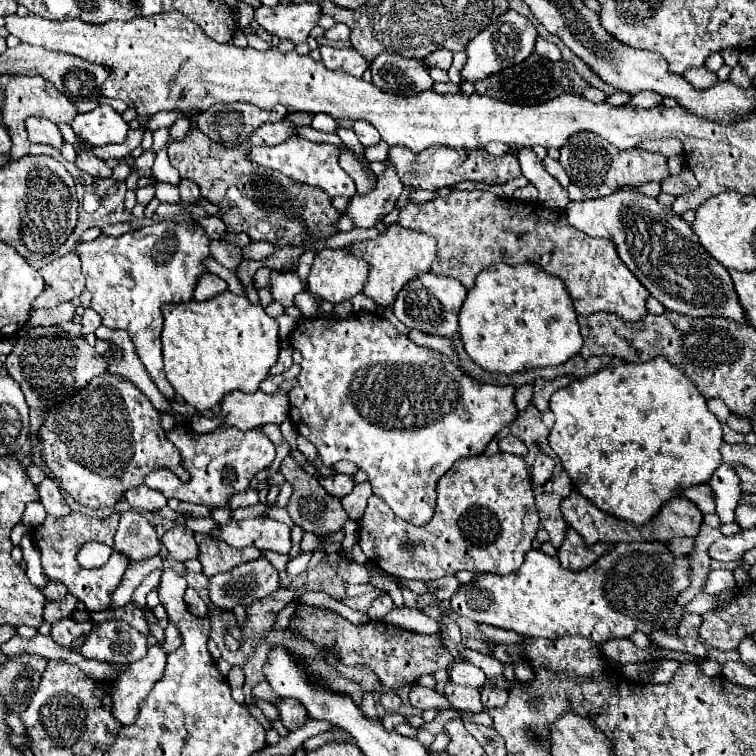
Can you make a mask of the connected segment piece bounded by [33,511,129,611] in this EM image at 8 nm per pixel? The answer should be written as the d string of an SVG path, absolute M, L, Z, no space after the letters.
M71 511L65 517L45 517L45 521L33 531L33 539L41 551L41 565L45 575L51 581L61 581L67 585L69 593L79 597L89 611L105 611L111 605L111 595L119 587L123 573L129 565L129 557L125 557L119 551L113 551L109 557L109 563L105 563L101 569L81 569L75 561L77 551L87 543L87 541L99 541L109 547L113 547L113 537L119 525L119 513L111 513L107 519L95 519L95 517L85 517L77 511Z

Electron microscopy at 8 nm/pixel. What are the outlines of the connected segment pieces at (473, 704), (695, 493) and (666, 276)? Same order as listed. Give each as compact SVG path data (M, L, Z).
M447 683L445 685L445 697L447 697L447 701L455 709L471 711L471 713L481 713L483 711L481 695L473 687L463 687L463 685L455 685L455 683Z
M707 483L687 487L683 491L683 497L693 501L699 507L701 513L715 513L715 495L713 495L713 491L711 491L711 487Z
M621 187L599 199L569 201L567 221L589 237L609 239L621 261L669 311L689 317L725 317L749 325L729 271L703 249L693 225L635 187Z

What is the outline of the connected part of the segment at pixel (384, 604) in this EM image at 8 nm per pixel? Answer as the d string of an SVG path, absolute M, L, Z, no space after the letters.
M383 595L383 597L377 597L375 601L373 601L373 605L371 605L371 609L369 609L369 617L371 619L383 619L389 611L393 609L393 601L391 601L391 597L389 595Z

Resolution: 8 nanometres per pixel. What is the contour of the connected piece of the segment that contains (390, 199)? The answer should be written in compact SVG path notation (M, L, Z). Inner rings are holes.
M387 165L387 171L381 177L377 177L377 185L371 193L355 195L351 199L347 215L357 227L373 227L381 215L389 213L395 207L395 201L401 195L401 191L401 179L393 173L391 165Z

